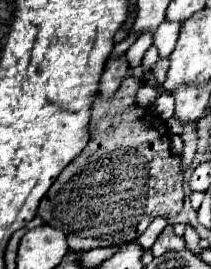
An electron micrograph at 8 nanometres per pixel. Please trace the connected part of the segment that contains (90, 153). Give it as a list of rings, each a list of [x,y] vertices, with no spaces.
[[[128,71],[114,97],[108,99],[96,97],[90,121],[92,133],[90,143],[60,173],[50,191],[40,201],[38,217],[42,217],[48,225],[64,231],[64,235],[68,237],[70,251],[82,253],[96,247],[114,247],[130,243],[136,237],[140,237],[156,217],[168,219],[182,211],[184,205],[182,159],[178,155],[172,155],[170,151],[170,133],[166,123],[158,119],[150,107],[140,107],[136,103],[136,93],[140,87],[142,81]]]

